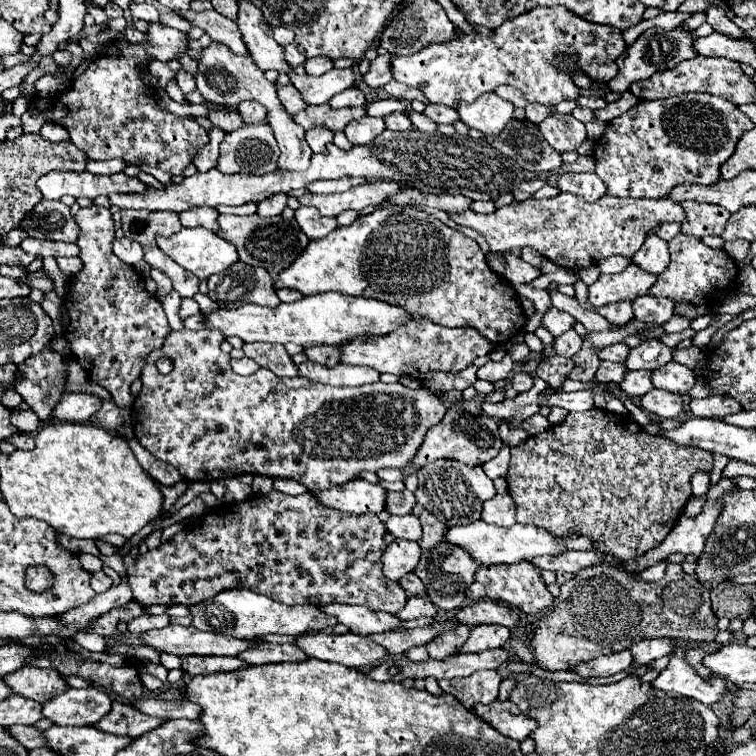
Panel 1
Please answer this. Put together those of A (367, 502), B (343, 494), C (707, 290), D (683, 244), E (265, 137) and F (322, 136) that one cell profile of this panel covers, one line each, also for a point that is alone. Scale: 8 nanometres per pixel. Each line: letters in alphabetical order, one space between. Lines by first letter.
A B
C D
E
F

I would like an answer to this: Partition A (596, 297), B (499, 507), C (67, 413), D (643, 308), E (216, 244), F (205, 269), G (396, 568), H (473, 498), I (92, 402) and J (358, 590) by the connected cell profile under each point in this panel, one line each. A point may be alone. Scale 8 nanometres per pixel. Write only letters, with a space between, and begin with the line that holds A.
A
B
C I
D
E F
G
H
J

